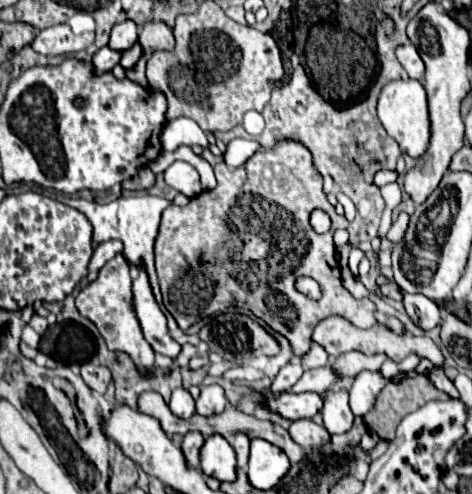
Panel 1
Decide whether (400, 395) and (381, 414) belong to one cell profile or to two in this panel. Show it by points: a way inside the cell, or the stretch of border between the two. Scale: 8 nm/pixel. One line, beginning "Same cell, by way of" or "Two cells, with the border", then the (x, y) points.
Same cell, by way of (386, 401)

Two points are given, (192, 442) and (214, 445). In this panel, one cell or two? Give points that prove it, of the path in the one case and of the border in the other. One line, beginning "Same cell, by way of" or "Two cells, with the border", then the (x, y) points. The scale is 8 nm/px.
Two cells, with the border (201, 471), (199, 452), (201, 451), (201, 446), (203, 446), (204, 444), (205, 437)

